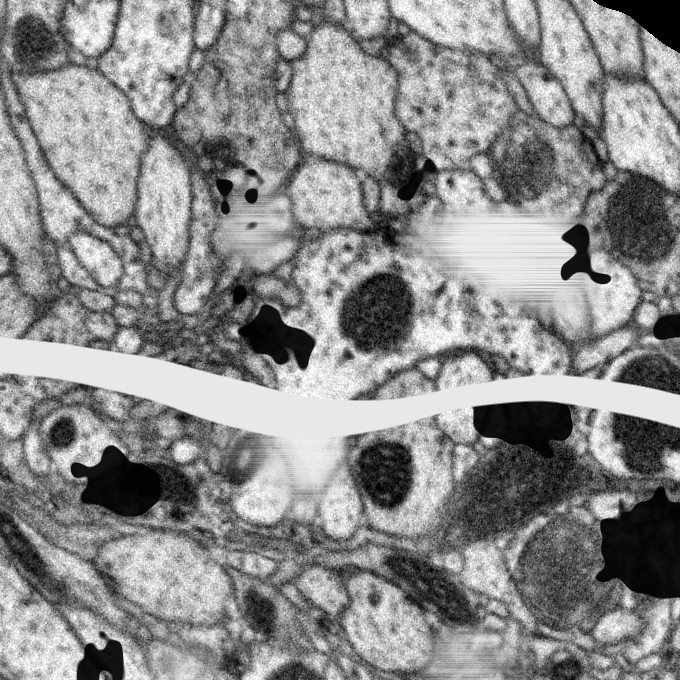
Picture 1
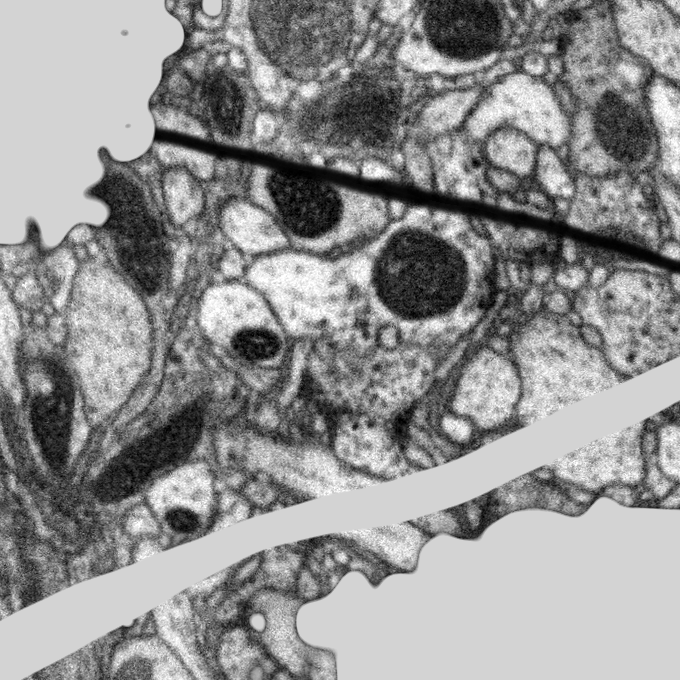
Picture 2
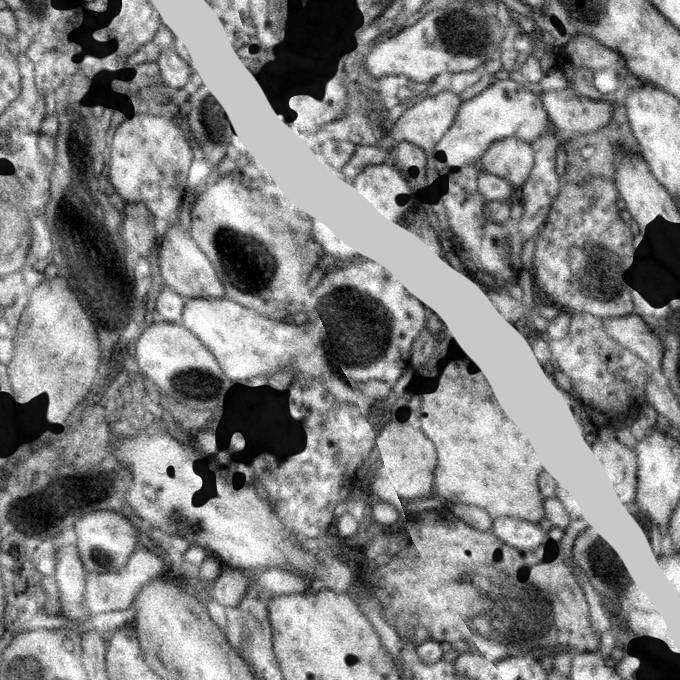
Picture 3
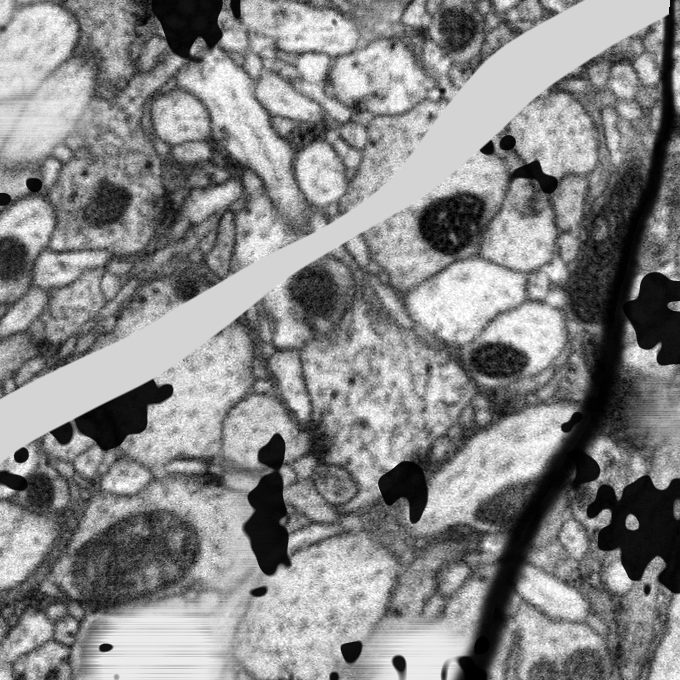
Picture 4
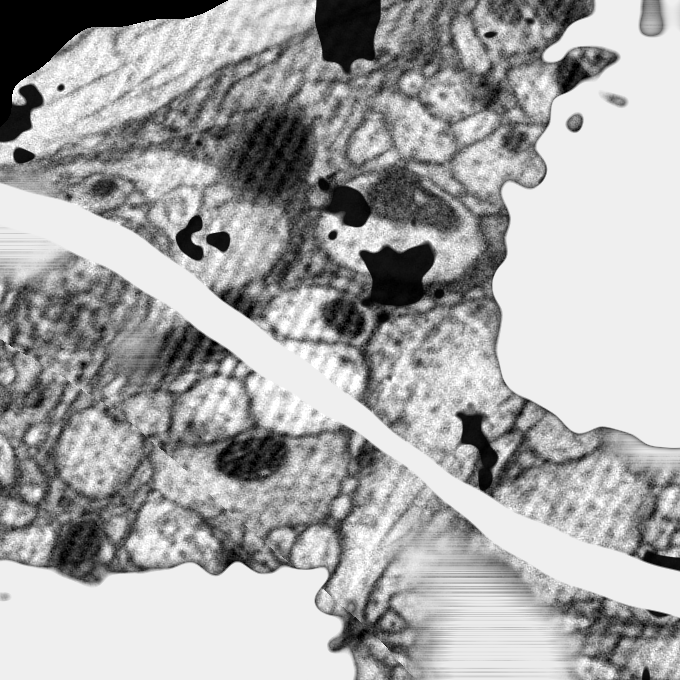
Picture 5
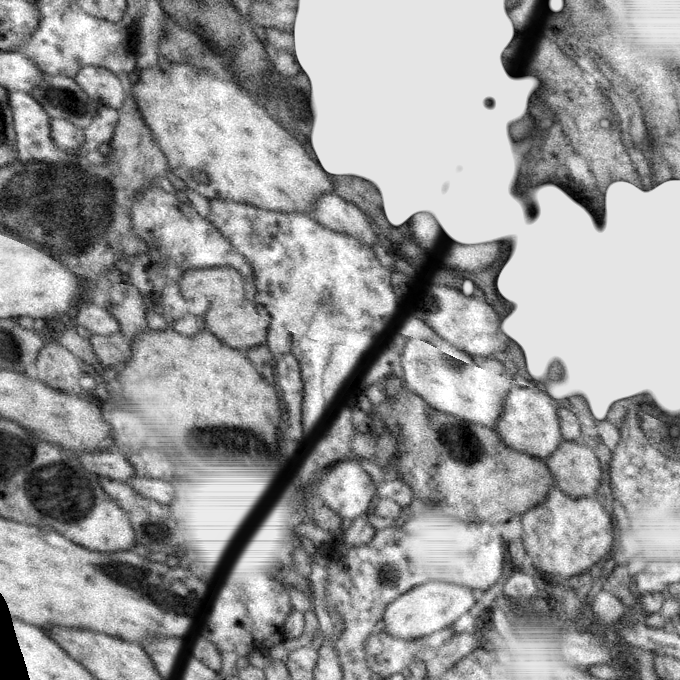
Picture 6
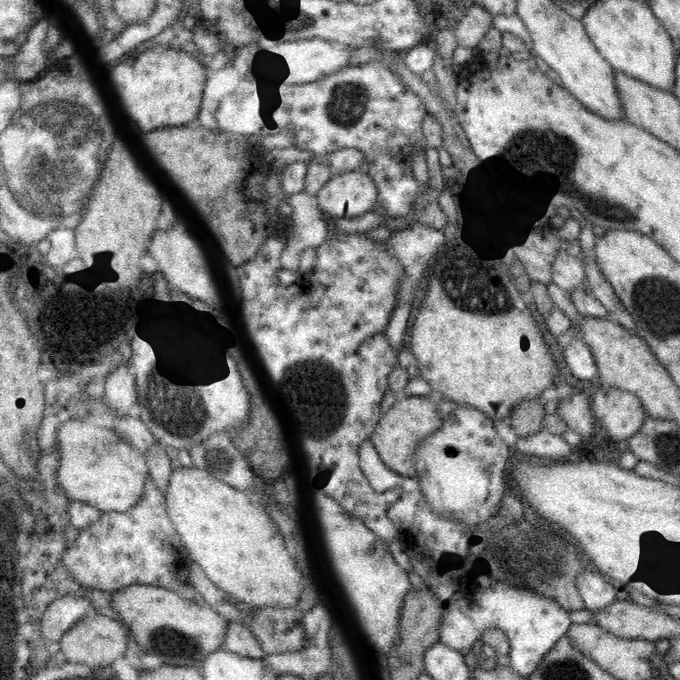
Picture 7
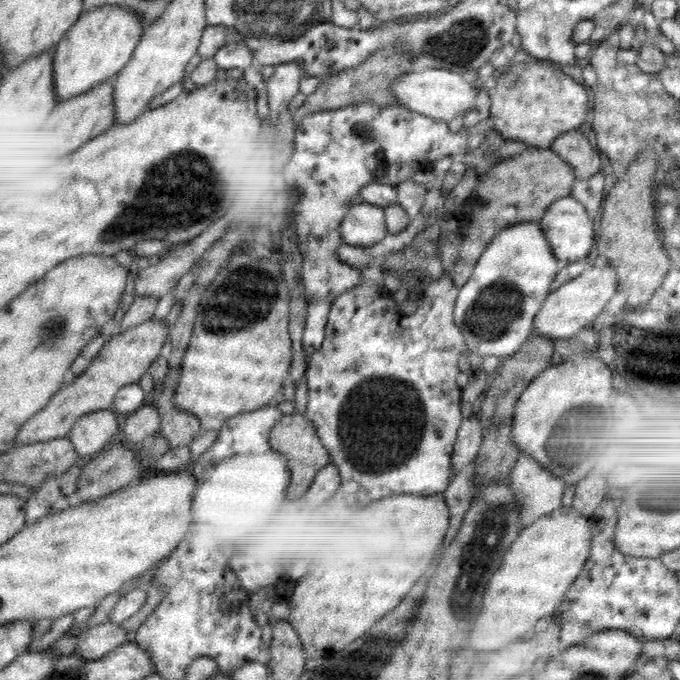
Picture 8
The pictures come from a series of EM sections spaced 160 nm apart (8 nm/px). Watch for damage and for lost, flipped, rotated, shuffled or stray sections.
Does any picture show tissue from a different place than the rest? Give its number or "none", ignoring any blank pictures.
none

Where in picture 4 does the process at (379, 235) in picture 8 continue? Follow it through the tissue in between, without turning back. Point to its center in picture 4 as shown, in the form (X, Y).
(322, 178)

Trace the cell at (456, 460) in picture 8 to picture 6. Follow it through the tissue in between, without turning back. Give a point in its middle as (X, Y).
(334, 213)

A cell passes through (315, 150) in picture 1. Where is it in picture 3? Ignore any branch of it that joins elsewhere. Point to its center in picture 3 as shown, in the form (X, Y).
(487, 459)

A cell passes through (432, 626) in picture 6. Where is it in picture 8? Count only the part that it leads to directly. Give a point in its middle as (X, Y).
(442, 95)

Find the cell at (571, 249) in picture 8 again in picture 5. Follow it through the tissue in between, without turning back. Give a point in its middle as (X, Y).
(217, 410)

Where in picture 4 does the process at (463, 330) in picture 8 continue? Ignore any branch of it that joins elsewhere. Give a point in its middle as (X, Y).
(449, 309)

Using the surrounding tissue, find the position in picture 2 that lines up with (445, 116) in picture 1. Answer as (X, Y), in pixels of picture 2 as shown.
(628, 316)

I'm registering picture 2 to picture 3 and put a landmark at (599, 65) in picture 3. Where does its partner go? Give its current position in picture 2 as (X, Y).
(586, 41)

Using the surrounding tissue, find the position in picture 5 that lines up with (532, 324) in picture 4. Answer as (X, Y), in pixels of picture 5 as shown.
(309, 326)

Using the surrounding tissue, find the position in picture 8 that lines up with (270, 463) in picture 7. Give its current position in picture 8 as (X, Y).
(469, 511)

